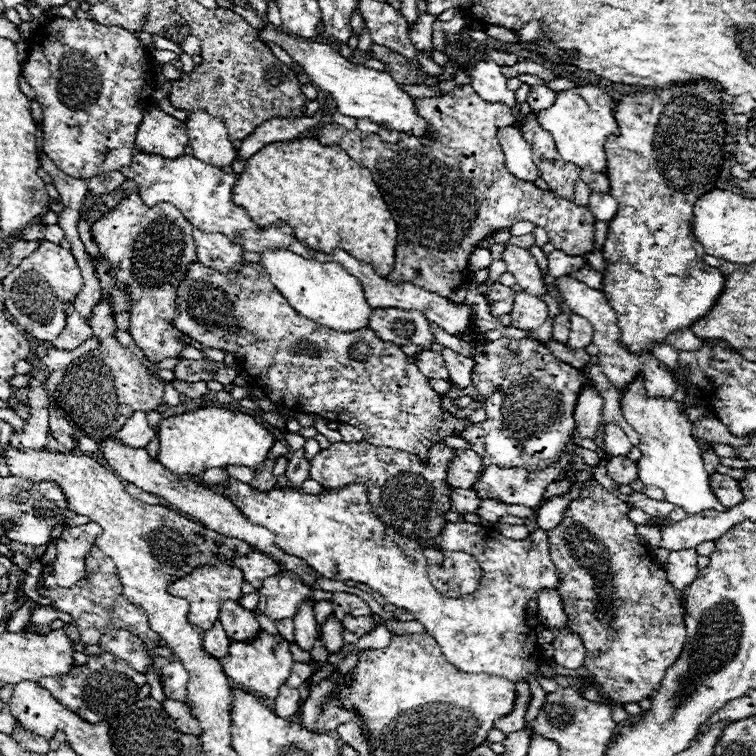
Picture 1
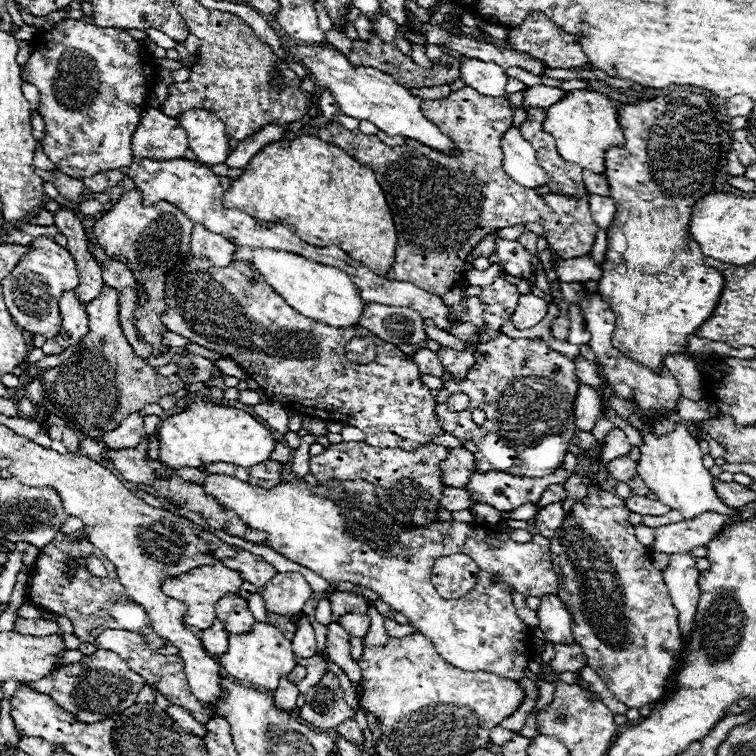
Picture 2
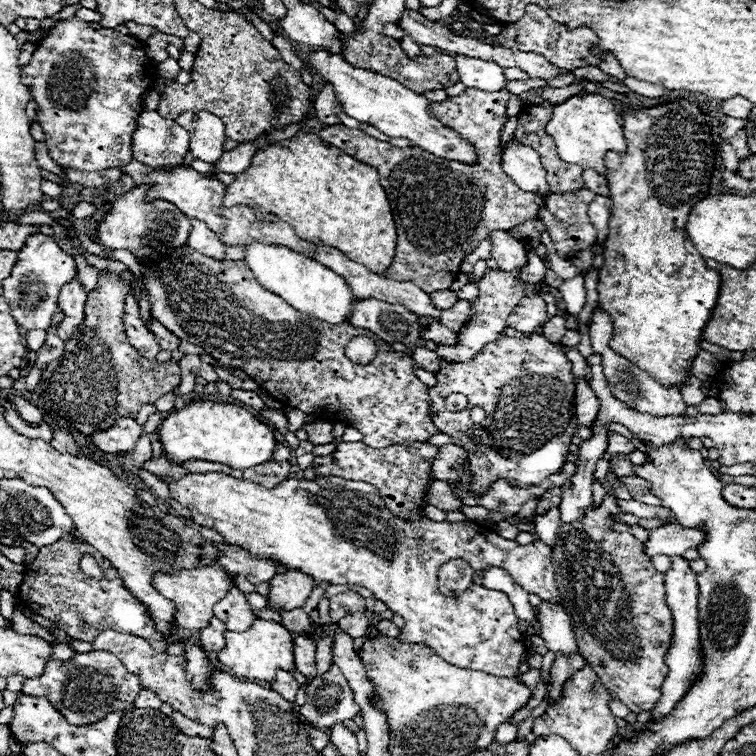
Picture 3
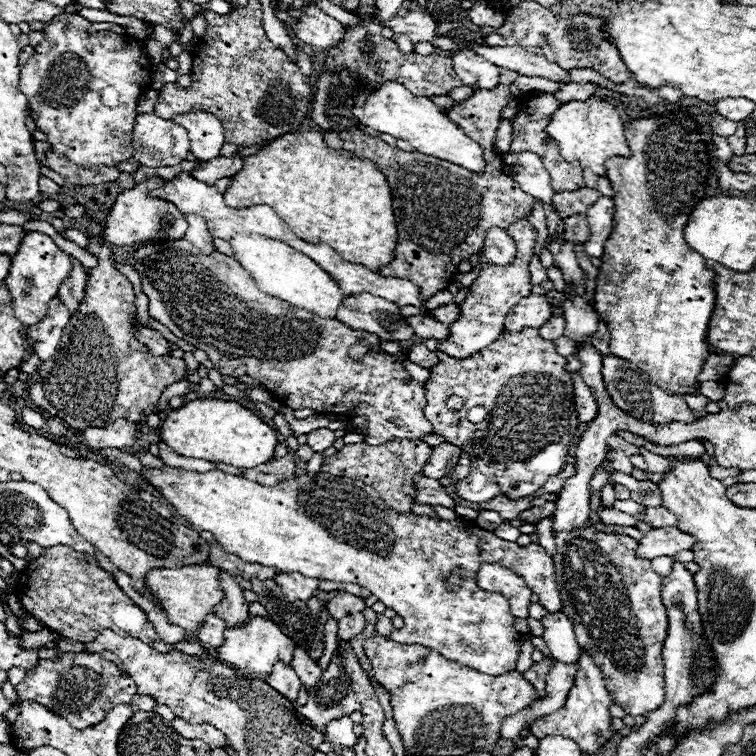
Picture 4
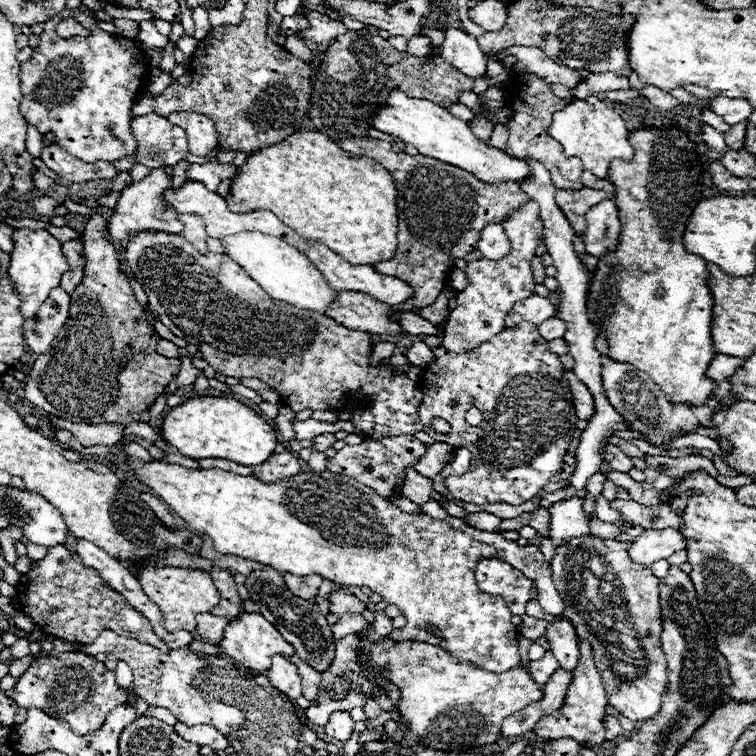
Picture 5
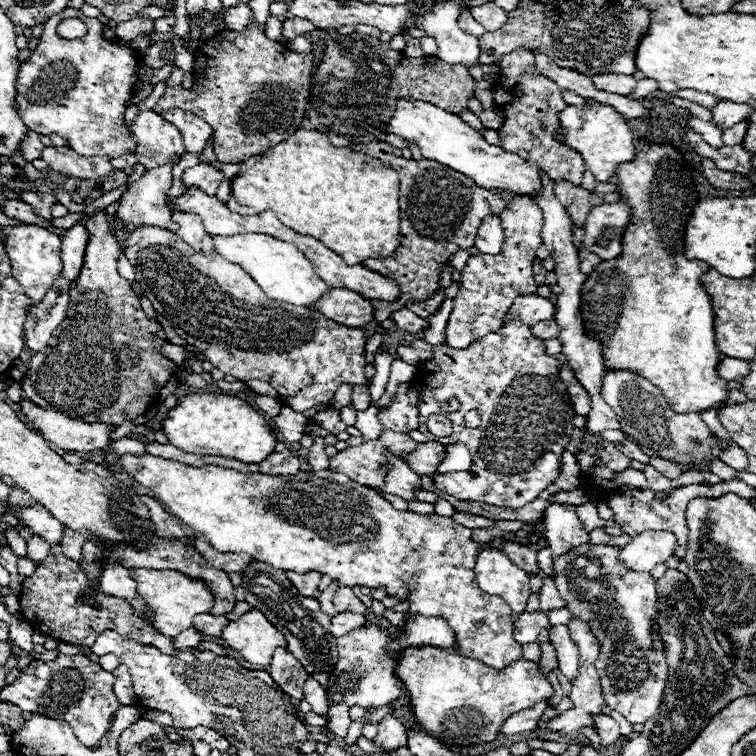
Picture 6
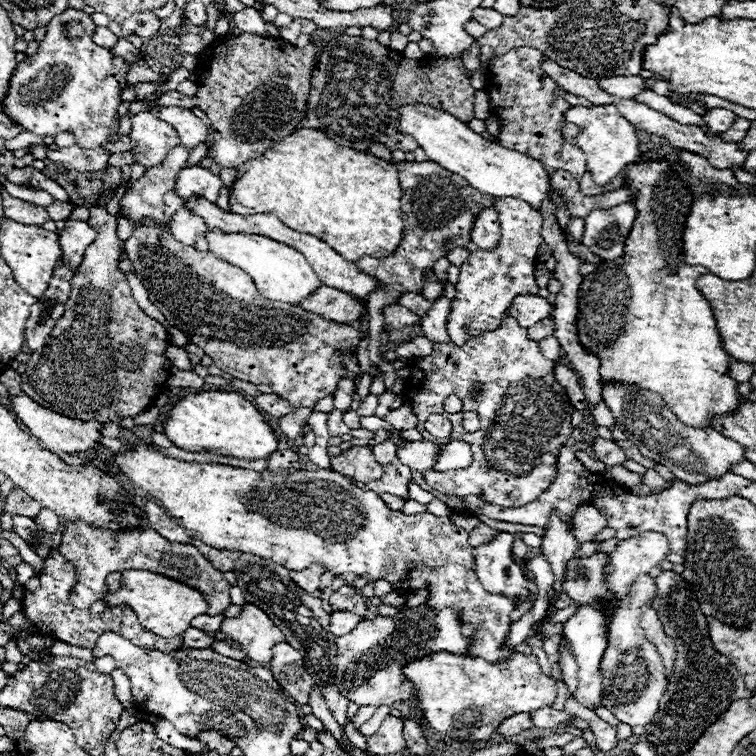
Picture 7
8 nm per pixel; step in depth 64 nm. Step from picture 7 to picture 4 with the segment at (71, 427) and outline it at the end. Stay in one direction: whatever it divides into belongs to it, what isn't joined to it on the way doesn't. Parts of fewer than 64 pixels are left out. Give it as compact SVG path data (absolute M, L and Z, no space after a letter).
M116 420L104 428L86 428L78 430L84 444L90 448L134 448L138 430L134 428L132 422L126 420Z

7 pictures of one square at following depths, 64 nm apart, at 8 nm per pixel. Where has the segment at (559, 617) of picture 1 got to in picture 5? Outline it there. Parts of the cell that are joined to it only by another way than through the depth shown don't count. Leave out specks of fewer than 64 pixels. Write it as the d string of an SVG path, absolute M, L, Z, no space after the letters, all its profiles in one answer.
M568 620L550 622L546 628L546 638L550 642L550 648L556 660L560 662L560 668L564 668L566 672L572 672L578 666L578 658L580 658L574 626Z

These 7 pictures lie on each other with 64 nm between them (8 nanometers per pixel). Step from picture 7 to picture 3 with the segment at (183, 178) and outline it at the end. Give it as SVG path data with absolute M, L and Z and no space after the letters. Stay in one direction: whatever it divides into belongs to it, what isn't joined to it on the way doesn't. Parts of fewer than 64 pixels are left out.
M244 142L238 144L238 148L226 152L220 156L220 160L214 164L214 172L210 176L216 176L218 172L226 172L226 174L240 174L248 168L252 156L256 152L254 142Z

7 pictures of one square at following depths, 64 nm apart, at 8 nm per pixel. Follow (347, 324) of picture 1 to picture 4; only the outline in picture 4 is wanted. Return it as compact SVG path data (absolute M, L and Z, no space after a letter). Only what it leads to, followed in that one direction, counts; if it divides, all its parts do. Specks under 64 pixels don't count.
M236 234L230 240L234 250L234 258L250 272L250 276L258 282L260 290L268 296L280 298L296 308L316 312L320 318L334 318L336 310L344 298L344 292L338 284L324 272L314 260L304 256L302 252L294 250L286 242L266 238L260 234Z

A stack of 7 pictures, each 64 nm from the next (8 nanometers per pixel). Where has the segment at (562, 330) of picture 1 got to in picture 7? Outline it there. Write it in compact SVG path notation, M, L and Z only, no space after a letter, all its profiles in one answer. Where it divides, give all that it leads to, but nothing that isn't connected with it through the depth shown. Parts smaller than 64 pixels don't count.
M550 318L548 320L540 320L540 324L534 324L532 328L528 328L528 338L534 340L534 342L540 342L540 340L552 336L554 330L556 330L556 326L554 326L554 322Z

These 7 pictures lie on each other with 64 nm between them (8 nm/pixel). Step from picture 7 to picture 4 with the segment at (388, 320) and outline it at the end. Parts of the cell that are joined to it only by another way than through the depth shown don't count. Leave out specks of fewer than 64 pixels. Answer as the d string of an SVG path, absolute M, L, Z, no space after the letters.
M422 314L422 316L406 316L406 322L414 330L414 334L420 336L420 338L444 340L444 336L448 336L448 328L444 324L432 320L426 314Z

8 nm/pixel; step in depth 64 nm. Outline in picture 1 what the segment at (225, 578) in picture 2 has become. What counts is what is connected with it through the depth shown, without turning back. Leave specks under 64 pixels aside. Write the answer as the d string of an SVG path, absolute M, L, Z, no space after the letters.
M222 562L222 564L216 564L216 566L196 568L194 572L176 580L176 584L170 584L168 592L172 596L186 598L190 602L190 612L188 612L188 622L190 624L194 624L202 630L208 630L218 620L218 610L220 610L220 604L224 600L240 600L242 598L242 592L240 592L242 584L244 584L242 572L238 568L232 568L226 562Z

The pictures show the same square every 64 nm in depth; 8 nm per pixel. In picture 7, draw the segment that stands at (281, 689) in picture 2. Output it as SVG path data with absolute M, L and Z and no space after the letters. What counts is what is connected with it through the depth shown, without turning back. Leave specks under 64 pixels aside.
M280 642L274 646L274 656L270 660L270 670L276 682L280 682L282 690L288 692L298 704L308 702L308 694L314 688L312 676L302 666L302 656L288 642Z

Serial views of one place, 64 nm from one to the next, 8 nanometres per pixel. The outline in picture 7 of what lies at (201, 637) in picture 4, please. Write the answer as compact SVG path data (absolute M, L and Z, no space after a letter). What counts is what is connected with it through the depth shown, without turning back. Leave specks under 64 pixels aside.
M200 614L192 620L192 628L198 628L202 632L218 632L220 630L220 624L222 624L224 616L218 614L218 616L210 616L210 614Z

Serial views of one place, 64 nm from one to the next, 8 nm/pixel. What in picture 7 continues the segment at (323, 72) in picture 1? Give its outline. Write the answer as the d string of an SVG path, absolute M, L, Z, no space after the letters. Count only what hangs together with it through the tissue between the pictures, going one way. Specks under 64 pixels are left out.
M404 106L400 110L400 116L402 116L400 132L414 136L418 146L426 152L426 156L432 162L440 164L442 168L446 168L454 174L460 174L480 194L490 194L490 196L496 196L496 198L506 198L506 196L518 198L518 200L532 204L534 210L540 210L540 204L546 198L552 200L556 204L556 218L558 218L562 232L566 234L570 252L576 258L580 258L582 264L584 262L590 262L590 264L602 264L604 262L604 258L592 254L586 244L582 244L580 240L574 240L568 234L568 224L570 224L568 206L564 204L562 196L552 188L550 176L548 176L542 162L538 162L538 160L534 160L526 154L520 154L516 150L508 150L508 148L500 146L498 142L484 140L480 134L470 130L464 122L456 120L452 114L438 110L438 108L432 108L432 106Z

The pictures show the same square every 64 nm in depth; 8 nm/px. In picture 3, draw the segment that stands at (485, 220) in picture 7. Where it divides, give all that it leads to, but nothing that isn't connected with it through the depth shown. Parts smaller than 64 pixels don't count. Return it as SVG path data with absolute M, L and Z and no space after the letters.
M506 230L492 232L490 242L492 242L490 258L494 258L498 262L498 268L514 270L514 268L524 268L526 266L528 258L526 258L526 252L524 252L522 244L516 238L512 238Z

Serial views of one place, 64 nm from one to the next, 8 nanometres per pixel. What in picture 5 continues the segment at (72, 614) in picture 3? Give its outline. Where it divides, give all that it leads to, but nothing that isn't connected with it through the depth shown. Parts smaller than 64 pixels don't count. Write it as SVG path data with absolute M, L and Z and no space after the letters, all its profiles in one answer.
M64 546L48 548L46 558L32 562L28 574L22 574L16 586L20 612L30 616L40 632L56 636L74 644L92 644L102 630L114 630L120 636L136 638L142 644L150 644L160 652L168 654L168 644L158 638L150 622L136 612L124 596L116 596L110 588L100 582L100 576L94 568L86 568L78 554L70 554Z

